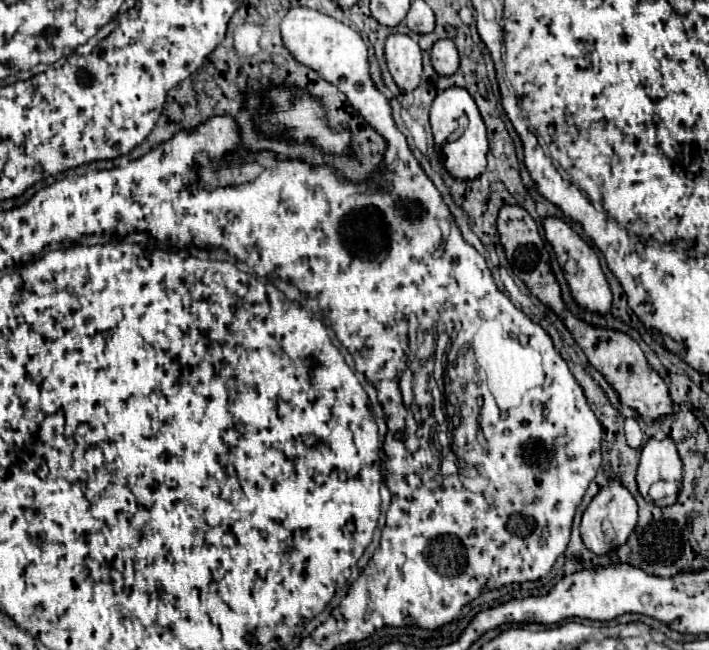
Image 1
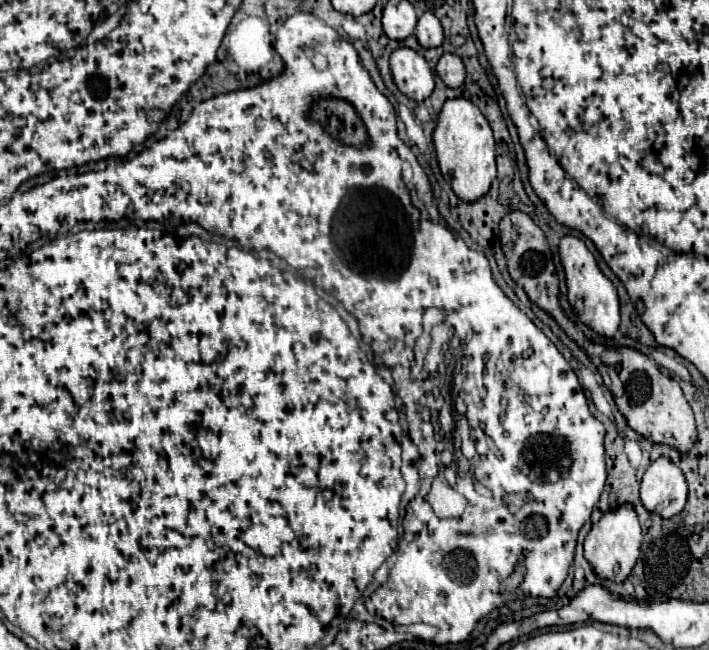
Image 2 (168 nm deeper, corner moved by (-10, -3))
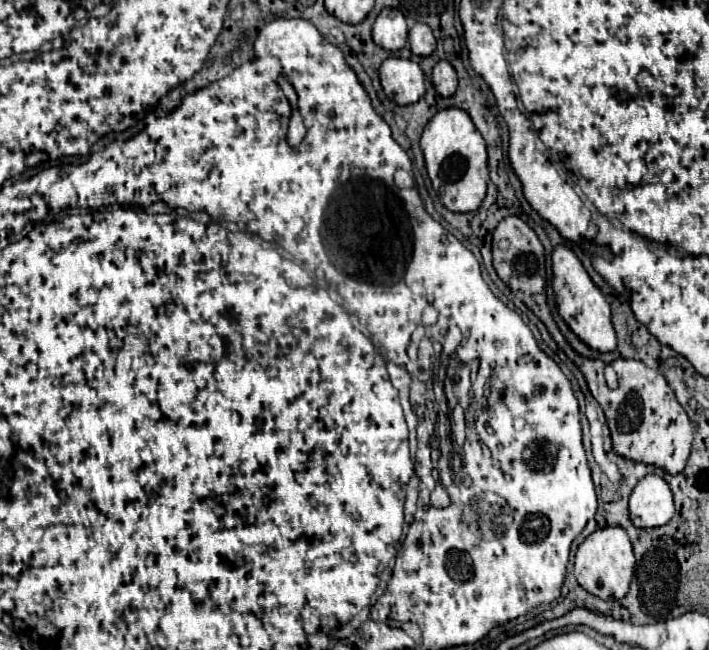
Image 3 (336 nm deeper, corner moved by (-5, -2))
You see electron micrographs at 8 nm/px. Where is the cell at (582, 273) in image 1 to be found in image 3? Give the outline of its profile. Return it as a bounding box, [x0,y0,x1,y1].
[551,246,617,352]

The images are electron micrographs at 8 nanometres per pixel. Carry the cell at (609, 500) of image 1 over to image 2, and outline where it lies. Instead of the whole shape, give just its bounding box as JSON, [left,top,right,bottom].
[584,503,642,581]

